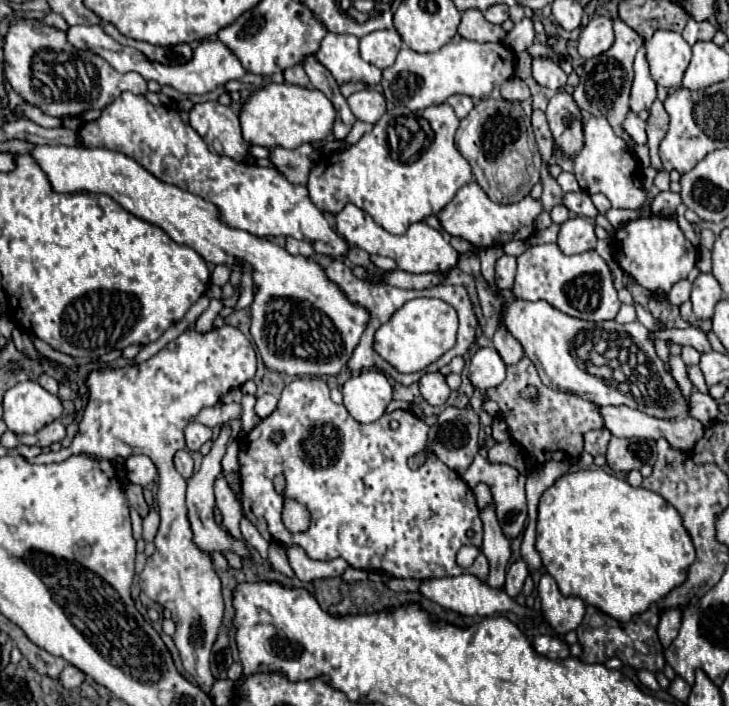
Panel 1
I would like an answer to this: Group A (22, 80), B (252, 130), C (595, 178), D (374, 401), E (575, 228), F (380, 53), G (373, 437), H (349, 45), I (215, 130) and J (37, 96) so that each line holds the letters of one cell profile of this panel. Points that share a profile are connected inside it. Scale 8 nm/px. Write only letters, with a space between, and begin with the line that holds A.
A J
B
C
D
E
F
G
H
I

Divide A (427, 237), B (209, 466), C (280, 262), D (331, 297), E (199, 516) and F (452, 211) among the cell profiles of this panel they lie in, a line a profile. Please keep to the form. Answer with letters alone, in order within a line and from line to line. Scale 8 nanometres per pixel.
A
B E
C D
F

